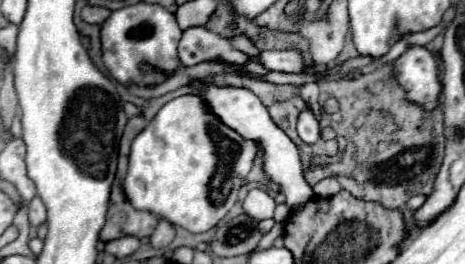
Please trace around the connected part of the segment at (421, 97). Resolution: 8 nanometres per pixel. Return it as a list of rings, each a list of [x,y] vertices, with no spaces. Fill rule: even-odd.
[[[422,46],[408,48],[394,62],[398,82],[406,90],[410,102],[422,102],[426,110],[434,110],[434,106],[438,106],[438,96],[442,90],[438,66],[440,58]]]

